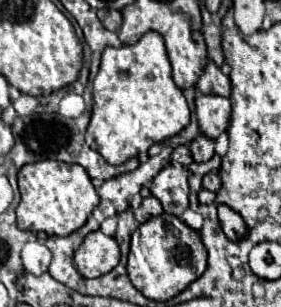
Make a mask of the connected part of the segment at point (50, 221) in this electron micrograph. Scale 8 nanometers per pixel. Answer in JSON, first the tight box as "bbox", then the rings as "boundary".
{"bbox":[16,160,100,236],"boundary":[[[40,160],[26,164],[18,172],[20,204],[16,208],[16,220],[20,230],[46,232],[48,236],[68,236],[82,228],[98,206],[100,198],[92,186],[90,176],[80,164],[62,164],[58,160]]]}

